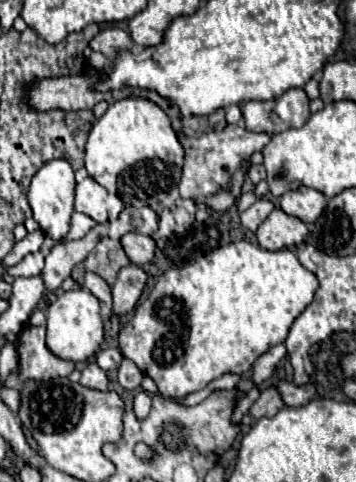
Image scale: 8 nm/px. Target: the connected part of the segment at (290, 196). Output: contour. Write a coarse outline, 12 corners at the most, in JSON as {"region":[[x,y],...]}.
{"region":[[308,186],[290,190],[280,208],[306,224],[326,206],[326,196]]}

